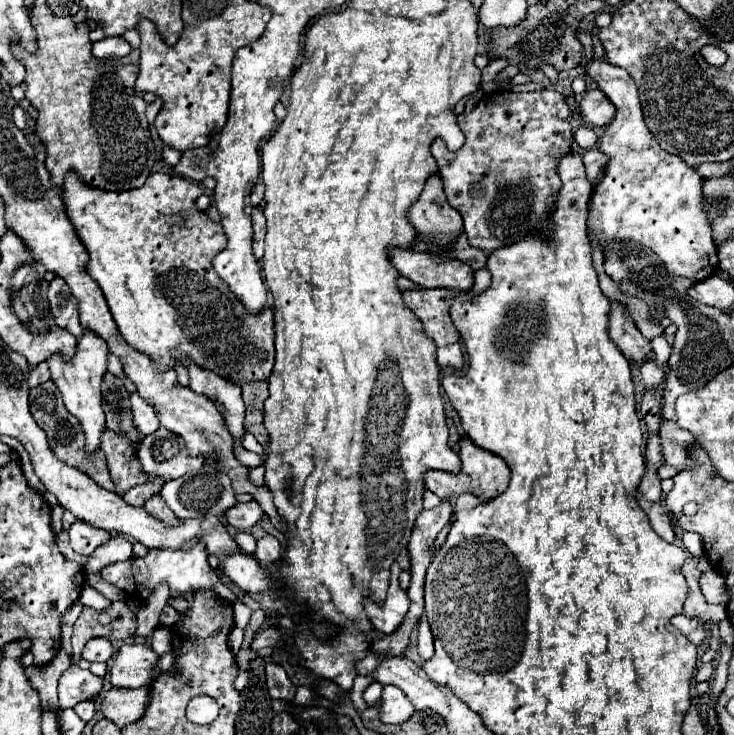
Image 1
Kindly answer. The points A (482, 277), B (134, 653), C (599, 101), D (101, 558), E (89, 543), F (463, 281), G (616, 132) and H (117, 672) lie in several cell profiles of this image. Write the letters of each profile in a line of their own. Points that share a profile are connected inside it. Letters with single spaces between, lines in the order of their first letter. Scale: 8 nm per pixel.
A
B H
C
D
E
F
G

